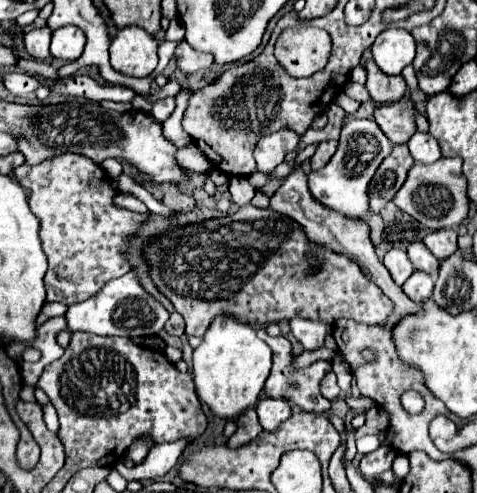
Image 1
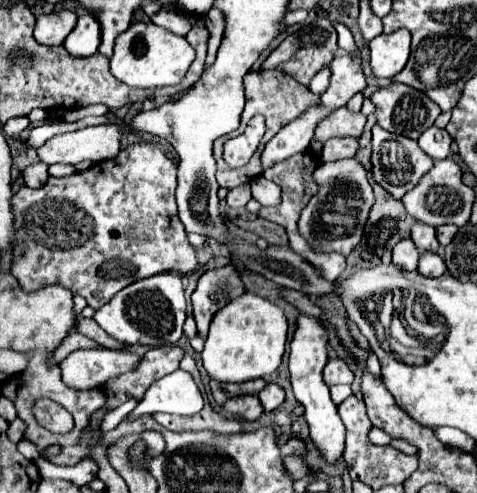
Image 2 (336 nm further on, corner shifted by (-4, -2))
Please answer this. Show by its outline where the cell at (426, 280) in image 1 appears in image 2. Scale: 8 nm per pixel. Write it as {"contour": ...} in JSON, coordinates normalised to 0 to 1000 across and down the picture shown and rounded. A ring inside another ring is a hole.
{"contour":[[[889,507],[881,515],[881,531],[876,531],[876,552],[885,560],[927,560],[935,552],[935,535],[922,511],[901,511]]]}

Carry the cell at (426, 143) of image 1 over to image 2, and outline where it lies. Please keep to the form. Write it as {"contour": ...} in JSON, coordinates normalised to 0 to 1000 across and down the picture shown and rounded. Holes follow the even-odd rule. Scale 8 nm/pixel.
{"contour":[[[914,256],[897,260],[881,280],[876,292],[881,300],[906,320],[906,325],[931,325],[943,316],[943,272],[935,264],[922,264]]]}

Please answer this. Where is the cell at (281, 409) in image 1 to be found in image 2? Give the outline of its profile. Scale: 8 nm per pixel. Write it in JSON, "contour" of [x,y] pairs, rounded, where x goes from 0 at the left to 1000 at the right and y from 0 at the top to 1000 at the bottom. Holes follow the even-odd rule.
{"contour":[[[566,775],[566,779],[553,783],[553,791],[545,791],[541,807],[545,807],[553,832],[558,832],[558,836],[570,836],[570,832],[579,832],[583,824],[591,824],[591,815],[595,815],[595,791],[591,791],[591,783]]]}

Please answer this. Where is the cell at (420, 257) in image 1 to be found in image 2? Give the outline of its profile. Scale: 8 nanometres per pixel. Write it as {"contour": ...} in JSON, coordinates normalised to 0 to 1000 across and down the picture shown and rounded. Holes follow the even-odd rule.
{"contour":[[[872,450],[864,458],[864,471],[860,471],[868,495],[876,499],[876,507],[914,507],[922,503],[918,487],[914,487],[914,462],[906,458],[893,458],[889,450]]]}

